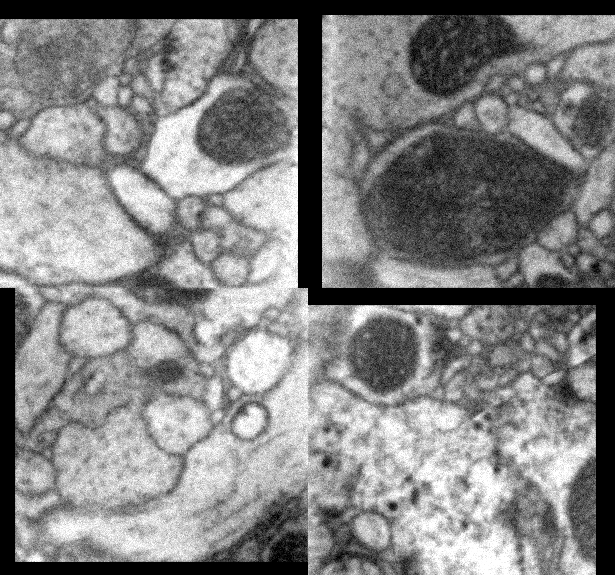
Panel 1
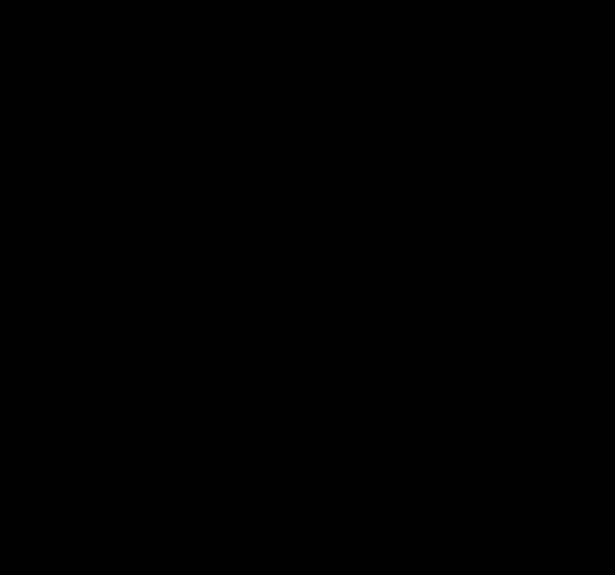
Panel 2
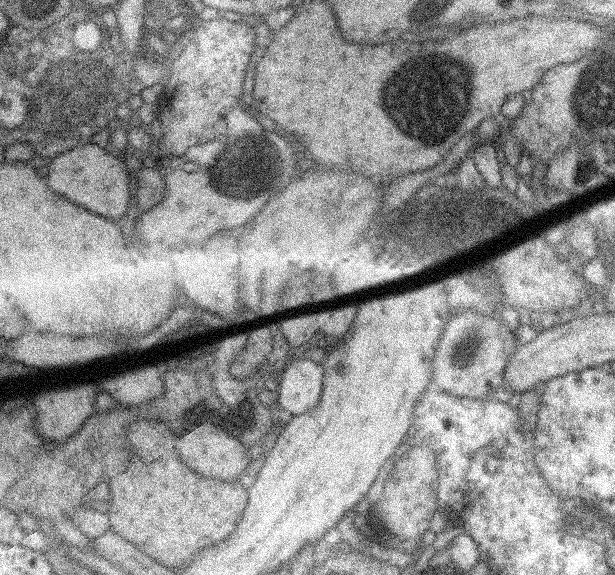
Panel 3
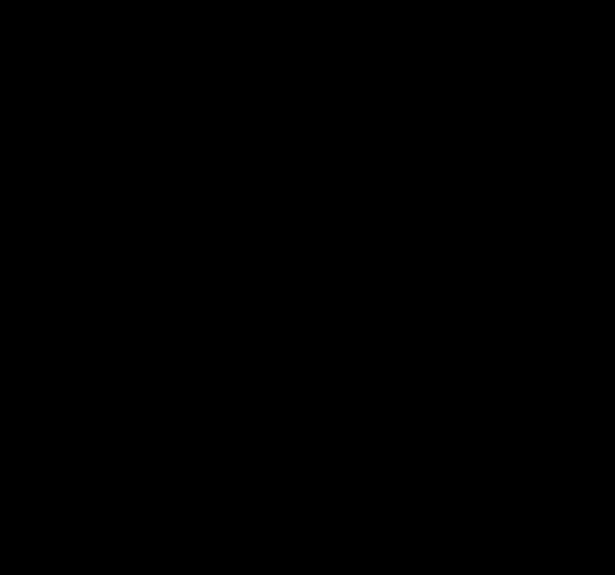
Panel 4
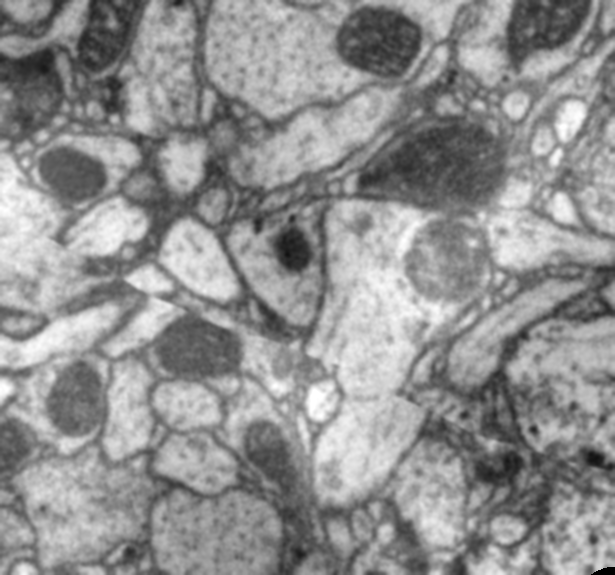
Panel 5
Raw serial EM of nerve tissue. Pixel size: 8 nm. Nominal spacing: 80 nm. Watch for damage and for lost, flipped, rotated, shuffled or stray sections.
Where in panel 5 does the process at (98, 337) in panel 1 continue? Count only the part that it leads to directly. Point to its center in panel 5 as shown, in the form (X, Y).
(184, 406)

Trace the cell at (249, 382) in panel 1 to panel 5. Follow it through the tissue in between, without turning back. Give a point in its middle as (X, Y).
(323, 398)

